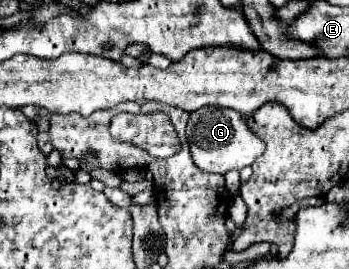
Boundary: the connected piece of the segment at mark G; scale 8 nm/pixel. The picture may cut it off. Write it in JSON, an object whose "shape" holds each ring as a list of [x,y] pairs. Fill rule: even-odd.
{"shape":[[[205,106],[191,112],[187,122],[187,140],[195,164],[205,172],[217,174],[227,174],[229,170],[241,170],[245,166],[251,166],[265,152],[265,144],[249,130],[243,116],[235,114],[235,110],[219,106]]]}

